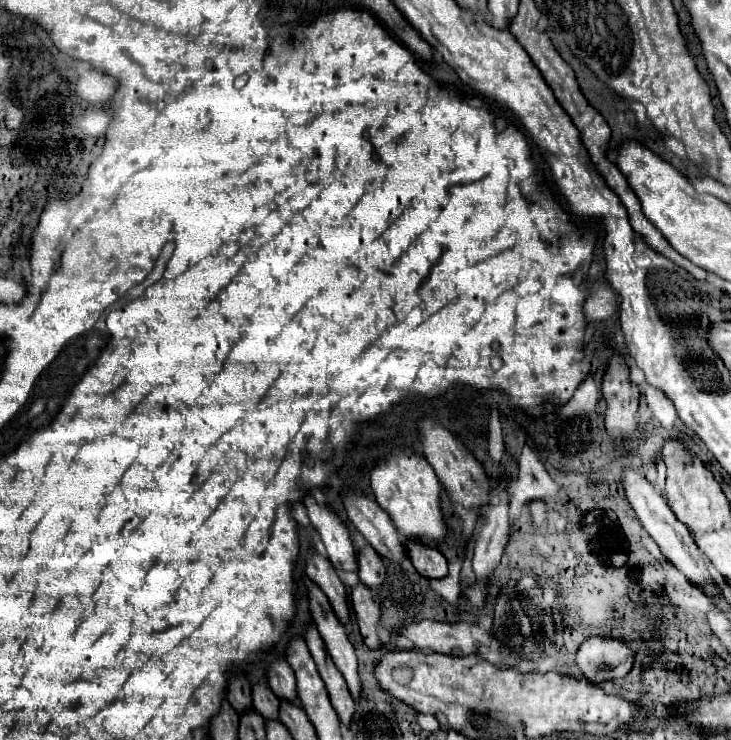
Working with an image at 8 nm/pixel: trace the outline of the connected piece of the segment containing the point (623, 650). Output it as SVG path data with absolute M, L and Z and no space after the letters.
M590 637L576 651L576 665L580 675L594 683L624 677L632 669L634 653L612 637Z

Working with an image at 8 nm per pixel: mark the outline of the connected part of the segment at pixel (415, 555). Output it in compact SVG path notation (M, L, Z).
M408 541L406 557L414 565L414 569L426 579L442 579L448 573L446 557L438 549L424 545L422 541Z

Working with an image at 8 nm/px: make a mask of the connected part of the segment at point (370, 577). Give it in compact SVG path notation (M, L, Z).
M370 545L358 551L358 575L360 575L360 581L368 587L380 587L384 581L384 575L386 575L384 561L378 553L374 553Z

